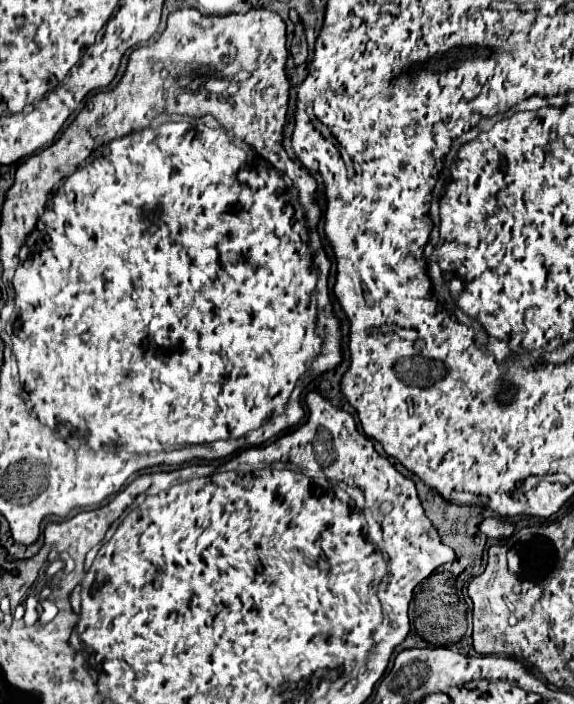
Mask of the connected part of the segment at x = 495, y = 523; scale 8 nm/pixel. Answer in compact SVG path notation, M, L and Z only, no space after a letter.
M485 519L479 525L479 531L489 539L507 539L513 533L513 525L503 519Z

